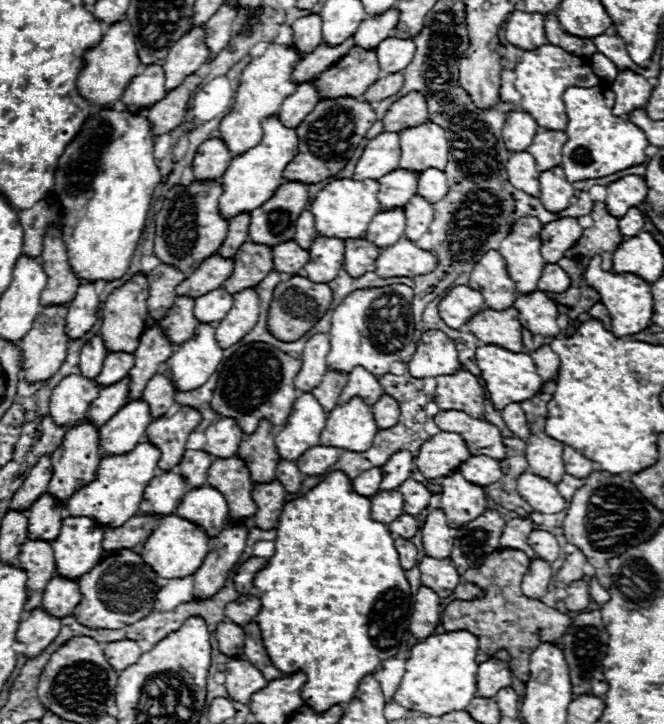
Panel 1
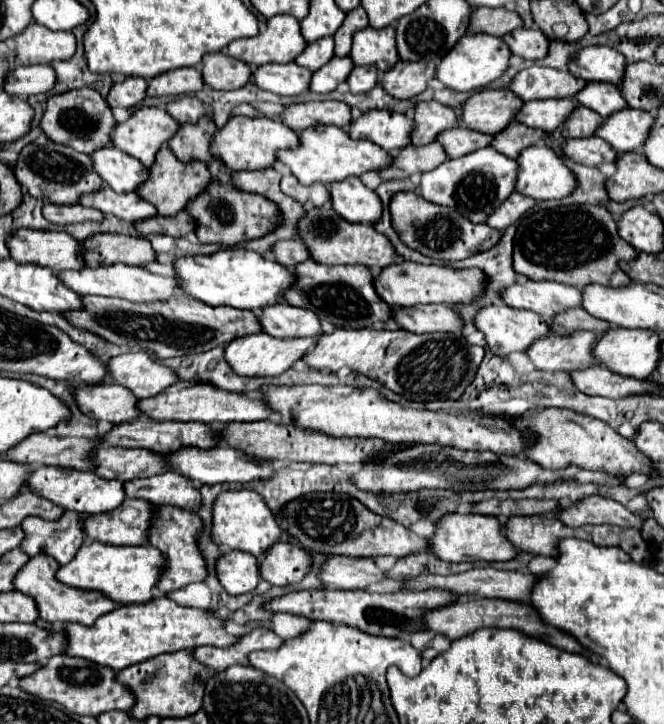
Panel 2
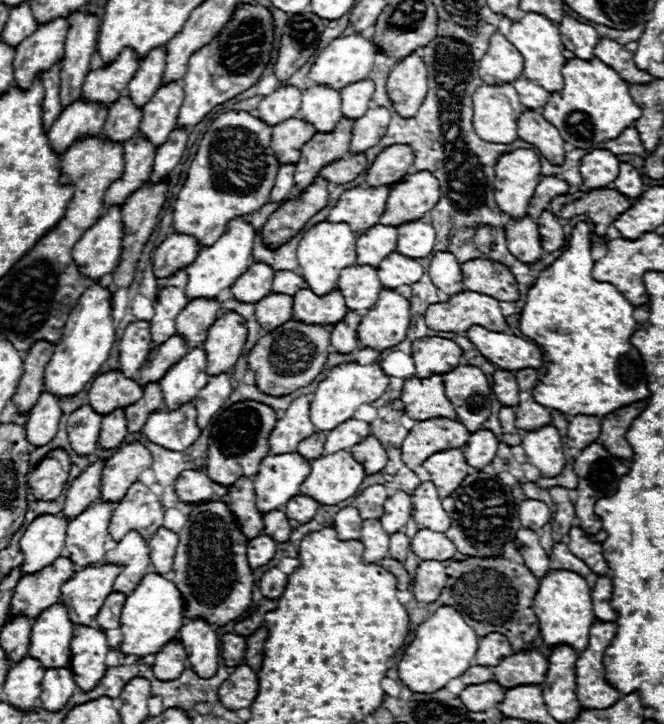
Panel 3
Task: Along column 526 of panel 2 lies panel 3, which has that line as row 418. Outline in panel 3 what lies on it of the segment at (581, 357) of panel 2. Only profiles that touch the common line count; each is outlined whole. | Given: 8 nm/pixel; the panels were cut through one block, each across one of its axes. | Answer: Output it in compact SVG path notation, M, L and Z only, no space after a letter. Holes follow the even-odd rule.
M350 418L342 424L338 424L338 428L328 432L326 444L324 444L324 452L338 452L338 450L348 450L354 444L358 444L358 440L364 440L366 436L370 436L370 424Z

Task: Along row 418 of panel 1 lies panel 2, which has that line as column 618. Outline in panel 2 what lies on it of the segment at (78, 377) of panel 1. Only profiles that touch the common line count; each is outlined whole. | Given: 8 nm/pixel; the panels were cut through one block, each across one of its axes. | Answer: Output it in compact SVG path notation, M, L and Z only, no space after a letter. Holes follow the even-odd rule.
M586 46L576 50L568 62L568 70L586 82L610 82L620 84L624 76L626 60L608 46Z

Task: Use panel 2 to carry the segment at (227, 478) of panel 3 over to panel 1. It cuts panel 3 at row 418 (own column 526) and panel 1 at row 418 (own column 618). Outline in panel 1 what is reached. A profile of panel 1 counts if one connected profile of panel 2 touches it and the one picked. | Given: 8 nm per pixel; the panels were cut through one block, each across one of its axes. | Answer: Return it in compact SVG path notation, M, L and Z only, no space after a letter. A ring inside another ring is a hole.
M250 342L242 344L222 366L212 408L222 416L234 416L242 432L252 434L262 418L268 418L274 426L280 426L290 416L292 404L296 402L294 378L302 366L302 360L288 356L286 352L266 344Z

